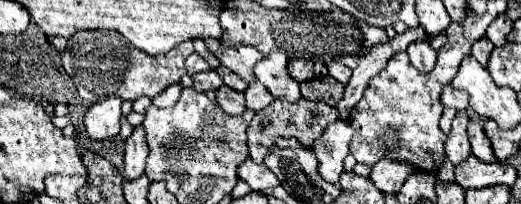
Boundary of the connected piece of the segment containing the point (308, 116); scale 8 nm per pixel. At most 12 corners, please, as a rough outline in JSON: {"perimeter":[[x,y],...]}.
{"perimeter":[[275,99],[247,127],[255,163],[277,139],[311,149],[337,119],[329,105]]}

